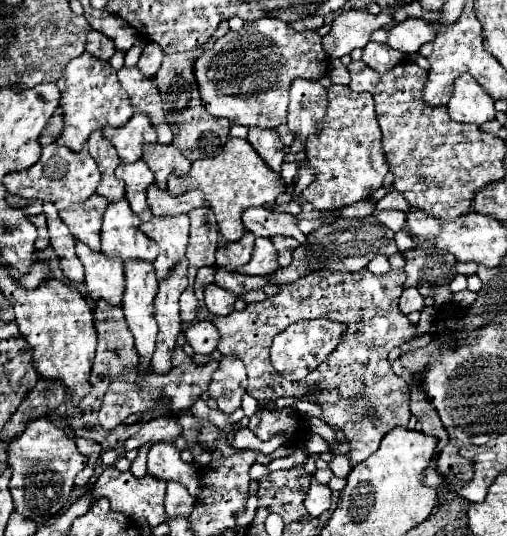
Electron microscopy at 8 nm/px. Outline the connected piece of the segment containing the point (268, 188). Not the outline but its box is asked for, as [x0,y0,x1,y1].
[169,139,285,241]

